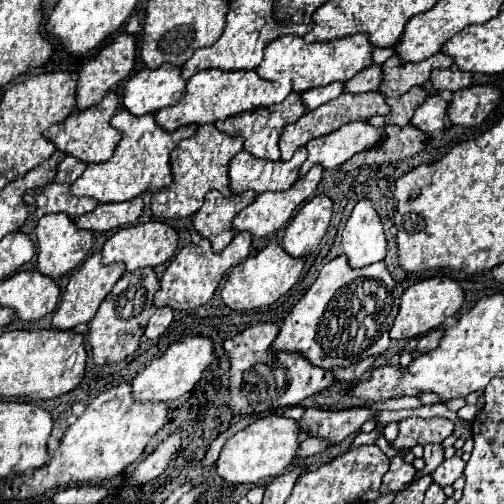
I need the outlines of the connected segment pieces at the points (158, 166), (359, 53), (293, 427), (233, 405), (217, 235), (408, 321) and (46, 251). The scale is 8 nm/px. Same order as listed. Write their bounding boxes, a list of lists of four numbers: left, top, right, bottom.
[[70,109,196,203],[256,33,374,93],[216,415,300,485],[224,323,336,415],[192,191,256,253],[390,277,464,339],[36,213,92,279]]

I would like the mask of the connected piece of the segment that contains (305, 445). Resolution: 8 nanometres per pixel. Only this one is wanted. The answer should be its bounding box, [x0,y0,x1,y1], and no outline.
[297,437,328,459]

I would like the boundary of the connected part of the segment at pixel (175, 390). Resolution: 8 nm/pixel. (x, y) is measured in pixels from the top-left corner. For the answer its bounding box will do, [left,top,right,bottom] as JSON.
[132,335,216,401]

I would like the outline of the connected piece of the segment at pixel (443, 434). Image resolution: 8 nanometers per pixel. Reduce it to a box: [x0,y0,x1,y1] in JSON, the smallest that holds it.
[392,419,454,449]

